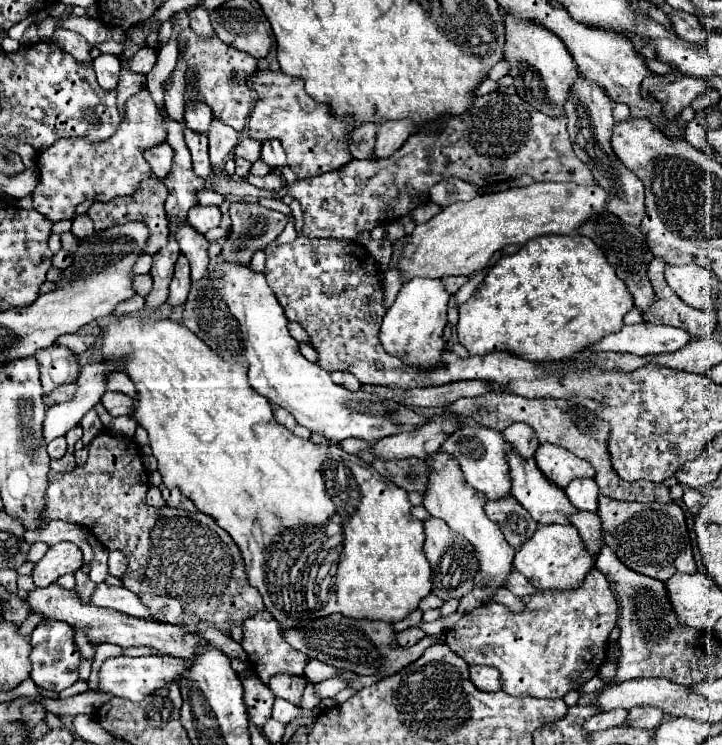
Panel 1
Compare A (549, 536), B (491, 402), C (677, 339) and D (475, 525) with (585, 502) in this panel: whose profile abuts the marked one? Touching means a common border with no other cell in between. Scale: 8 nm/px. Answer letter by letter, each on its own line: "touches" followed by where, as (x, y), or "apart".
A: apart
B: touches (597, 485)
C: apart
D: apart

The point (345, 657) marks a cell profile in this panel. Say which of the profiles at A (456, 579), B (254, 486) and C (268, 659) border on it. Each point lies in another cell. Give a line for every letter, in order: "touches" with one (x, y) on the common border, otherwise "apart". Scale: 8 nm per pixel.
A: apart
B: touches (341, 615)
C: touches (293, 647)

